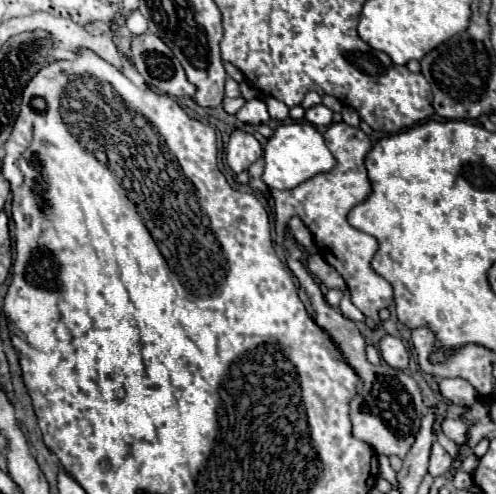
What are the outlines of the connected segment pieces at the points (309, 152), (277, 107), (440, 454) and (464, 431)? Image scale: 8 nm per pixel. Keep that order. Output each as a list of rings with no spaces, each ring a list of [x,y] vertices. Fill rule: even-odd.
[[[308,121],[282,123],[274,129],[272,137],[266,139],[262,181],[272,189],[292,189],[292,187],[300,185],[302,181],[310,179],[312,175],[330,171],[332,167],[334,167],[334,157],[328,151],[324,137]]]
[[[269,97],[265,100],[265,103],[272,119],[278,119],[278,121],[286,121],[288,119],[288,107],[282,101]]]
[[[434,443],[428,473],[432,477],[440,477],[440,475],[446,475],[450,469],[452,469],[452,457],[446,453],[446,449],[440,443]]]
[[[444,419],[442,431],[448,439],[452,439],[456,445],[468,445],[468,425],[460,419]]]

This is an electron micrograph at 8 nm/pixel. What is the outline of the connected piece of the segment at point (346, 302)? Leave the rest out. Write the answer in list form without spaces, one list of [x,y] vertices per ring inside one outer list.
[[[346,291],[344,293],[344,299],[342,299],[342,303],[340,303],[340,311],[348,317],[348,319],[352,319],[352,321],[360,321],[360,323],[364,323],[364,315],[362,315],[362,311],[358,309],[358,307],[354,307],[352,305],[352,301],[350,301],[350,293]]]

